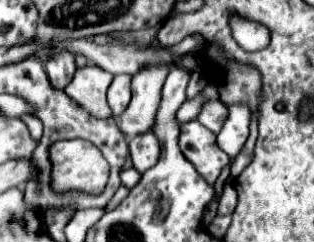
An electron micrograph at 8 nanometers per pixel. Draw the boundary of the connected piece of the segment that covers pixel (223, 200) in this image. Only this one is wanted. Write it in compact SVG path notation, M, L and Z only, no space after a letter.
M226 183L219 201L217 214L220 216L231 215L238 201L237 192L232 183Z

